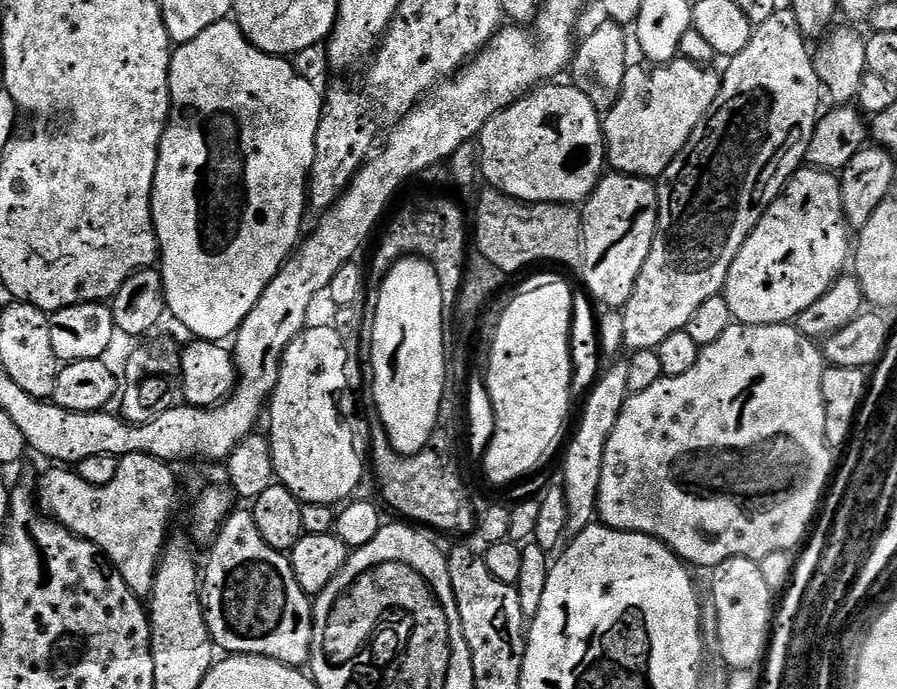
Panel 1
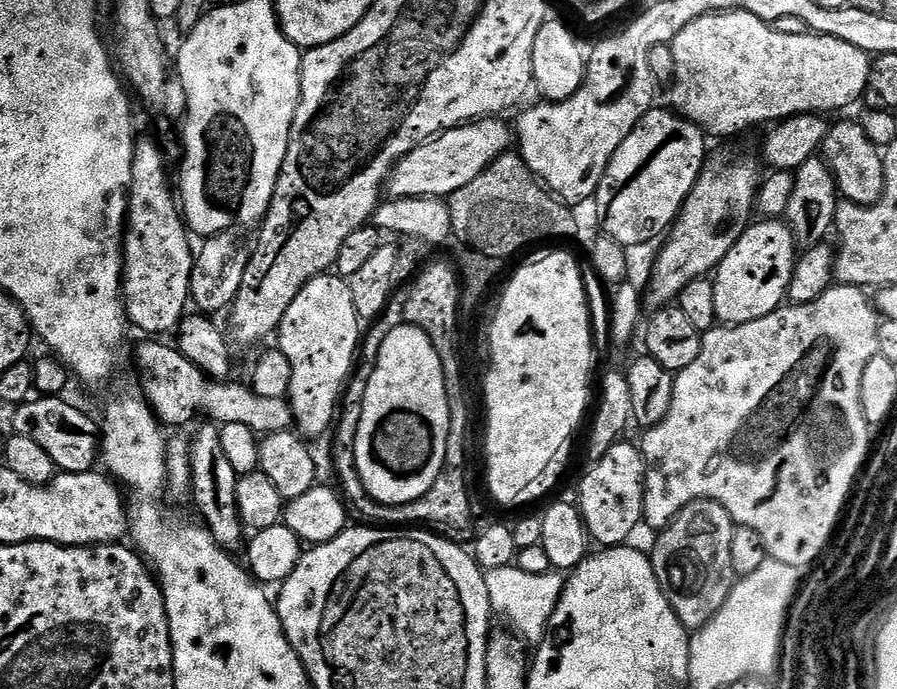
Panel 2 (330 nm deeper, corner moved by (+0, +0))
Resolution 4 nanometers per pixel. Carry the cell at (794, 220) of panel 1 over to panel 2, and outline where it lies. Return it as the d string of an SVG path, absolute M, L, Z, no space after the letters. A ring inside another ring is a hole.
M783 219L749 223L736 245L722 258L714 273L714 310L721 325L731 326L766 318L785 303L792 271L798 259L798 245L792 229Z

